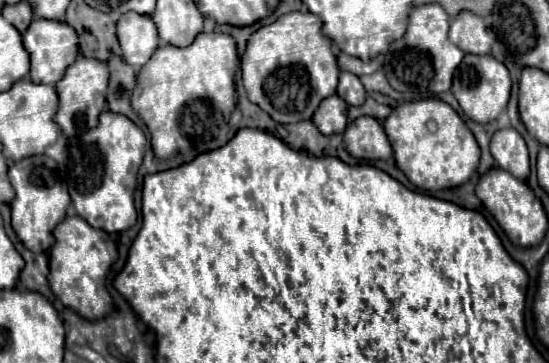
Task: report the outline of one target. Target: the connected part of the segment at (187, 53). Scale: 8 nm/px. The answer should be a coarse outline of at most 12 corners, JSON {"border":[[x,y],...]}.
{"border":[[235,39],[163,45],[131,105],[155,157],[229,141]]}

